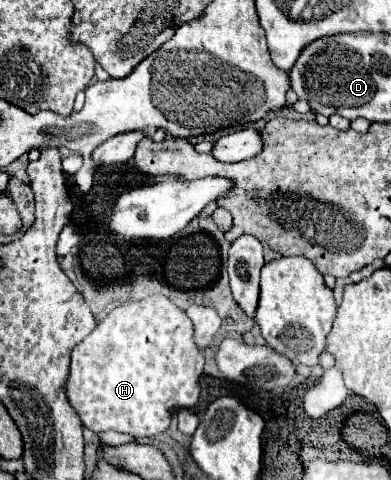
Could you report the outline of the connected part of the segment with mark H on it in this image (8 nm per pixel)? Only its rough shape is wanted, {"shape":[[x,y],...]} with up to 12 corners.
{"shape":[[165,296],[111,310],[71,352],[95,434],[155,436],[199,400],[203,352]]}

